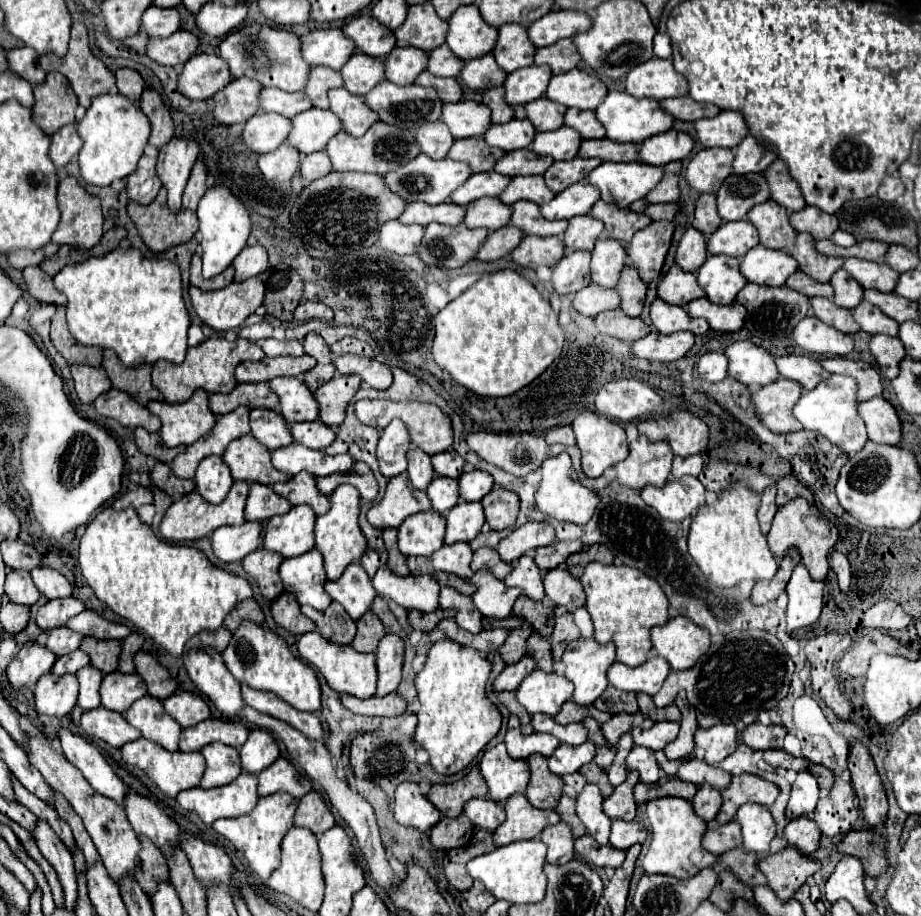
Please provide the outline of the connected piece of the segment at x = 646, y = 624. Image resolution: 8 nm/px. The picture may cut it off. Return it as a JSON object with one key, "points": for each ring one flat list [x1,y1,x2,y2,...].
{"points":[[590,563,580,583,586,593,586,609,594,623,594,639,600,643,614,643,616,647,616,661,638,667,650,655,650,629,656,625,664,625,668,621,668,599,660,585,632,567,616,567,616,565,602,565]]}

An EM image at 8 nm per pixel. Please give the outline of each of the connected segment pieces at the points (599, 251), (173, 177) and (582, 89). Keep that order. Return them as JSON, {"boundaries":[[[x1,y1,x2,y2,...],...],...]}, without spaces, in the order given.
{"boundaries":[[[598,239,592,249,590,273,592,283,602,287,614,287,618,283,620,271,626,265,624,245,616,239]],[[174,137,170,143,166,143,160,149,156,171,158,171,158,179,162,181,162,187,166,189,168,209,172,213,180,211,182,191,188,181,190,169,198,159,198,153,200,151,194,141,178,139,178,137]],[[572,69,564,75,554,75,544,95,546,99,560,103,568,109,576,107,584,111,584,109,596,109,606,93,608,93,606,85,600,79,584,71]]]}

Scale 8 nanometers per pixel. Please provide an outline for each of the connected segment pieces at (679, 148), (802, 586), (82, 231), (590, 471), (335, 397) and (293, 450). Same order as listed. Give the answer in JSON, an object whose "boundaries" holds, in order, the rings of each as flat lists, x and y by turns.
{"boundaries":[[[674,129,654,135,638,145,638,161,654,167,662,167,670,161,682,161,694,147,692,137]],[[800,563,796,565,788,585,788,609,786,609,786,631,792,633,800,627,808,627,818,621,822,611,822,581,814,581,808,569]],[[64,177,58,185,60,225,52,235,56,245,72,245,92,249,102,237,100,201,88,195,74,177]],[[584,411,574,419,572,429,582,451,582,471,586,477,600,477,608,467,628,457,626,435,618,423]],[[358,375,334,377,328,383,324,383,322,387,318,387,314,391,314,399,318,401,318,407,320,407,318,419,324,425,336,429,344,421,346,405,350,403,350,399,358,391,358,387,360,387]],[[292,443,288,447,280,447,270,451,272,465,288,475,296,475,302,471,312,473,314,477,332,475,332,473,346,473,352,469,354,461,348,455,326,455,322,451,308,449,300,443]]]}

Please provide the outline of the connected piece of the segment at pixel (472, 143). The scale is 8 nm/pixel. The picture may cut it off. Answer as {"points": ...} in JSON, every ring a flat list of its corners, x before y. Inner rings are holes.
{"points":[[482,137,478,139,458,139,450,151,448,159,452,161,464,161,470,165,472,173,482,173,482,171,492,171,494,163,504,155,502,149,488,147]]}

